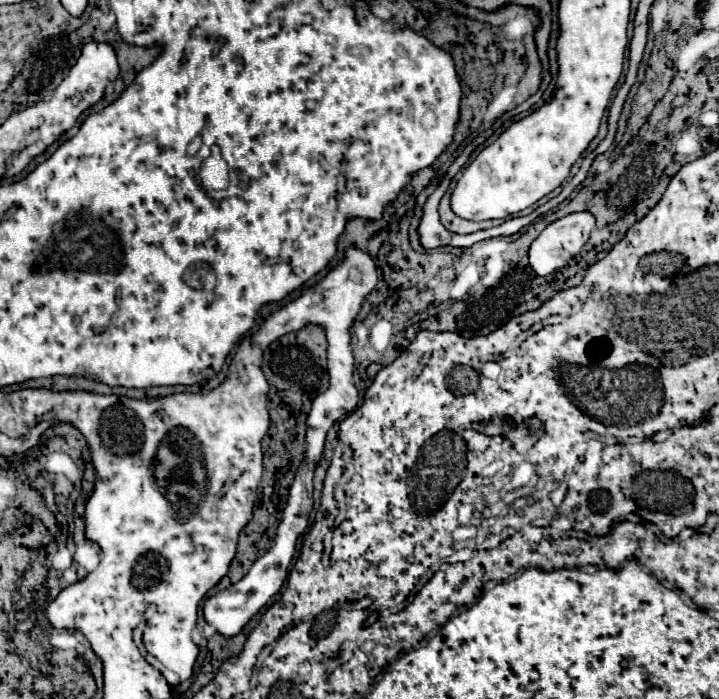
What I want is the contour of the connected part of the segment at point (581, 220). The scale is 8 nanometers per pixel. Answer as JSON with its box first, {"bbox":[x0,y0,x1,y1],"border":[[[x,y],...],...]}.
{"bbox":[530,211,594,275],"border":[[[580,211],[550,223],[530,245],[532,269],[538,275],[550,275],[564,267],[588,241],[594,221],[590,211]]]}

